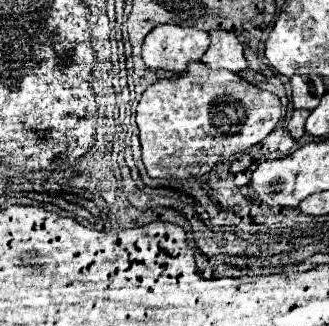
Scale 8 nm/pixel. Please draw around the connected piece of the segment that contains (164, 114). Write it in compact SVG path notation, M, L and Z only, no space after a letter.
M192 62L190 68L176 78L156 80L140 98L136 124L140 130L142 162L152 178L192 178L204 176L218 162L238 156L254 144L260 144L278 124L282 104L272 92L260 90L228 70L212 70L202 62Z

